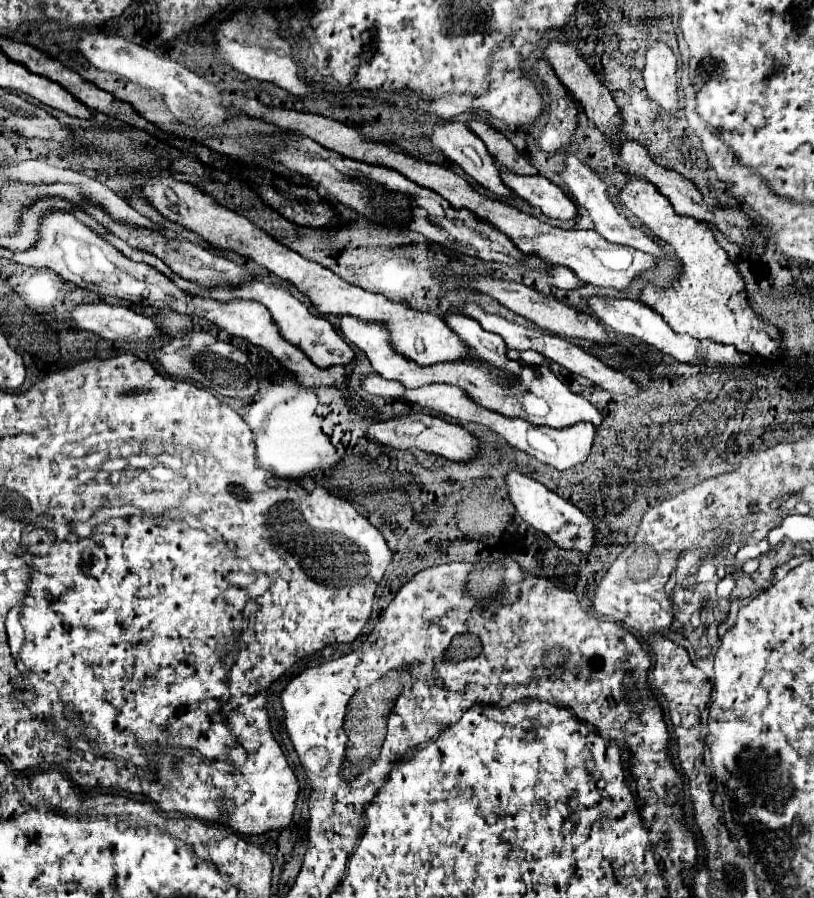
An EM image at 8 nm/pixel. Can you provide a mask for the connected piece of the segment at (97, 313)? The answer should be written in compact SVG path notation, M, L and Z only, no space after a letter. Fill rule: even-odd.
M105 302L79 304L69 310L69 316L81 330L89 330L107 340L139 342L159 334L147 316L141 316L125 306L111 306Z

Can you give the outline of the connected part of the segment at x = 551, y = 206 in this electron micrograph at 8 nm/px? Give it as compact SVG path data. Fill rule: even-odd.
M503 166L499 168L501 178L515 196L539 208L543 214L559 220L569 220L575 216L575 204L565 196L565 192L543 176L517 176Z

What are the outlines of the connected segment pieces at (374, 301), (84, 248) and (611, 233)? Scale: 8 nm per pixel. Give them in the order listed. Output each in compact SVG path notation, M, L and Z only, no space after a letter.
M167 178L167 180L147 180L139 188L143 190L145 198L165 218L169 218L177 224L183 224L185 228L197 232L205 242L209 242L217 248L233 250L241 256L247 256L247 258L255 260L257 264L265 266L275 276L279 276L283 280L289 280L291 284L295 284L295 288L303 296L307 296L313 302L313 306L321 314L337 314L337 316L351 314L351 316L357 316L357 318L363 318L363 320L385 322L387 328L391 330L391 342L393 342L395 350L401 352L403 356L407 356L409 360L417 362L419 366L431 366L431 364L437 364L437 362L461 360L461 358L467 356L467 348L463 346L463 342L457 338L457 334L453 330L447 328L447 324L439 316L429 314L429 312L415 312L405 304L389 302L381 294L365 292L363 288L341 280L329 268L325 268L317 262L309 262L309 260L301 258L297 252L281 246L267 232L263 232L253 222L249 222L245 216L239 216L233 210L227 210L225 206L219 206L213 198L209 198L207 194L197 190L193 184Z
M47 210L41 220L39 220L39 240L35 246L31 246L25 252L13 252L13 250L3 250L3 256L9 260L15 260L19 264L35 266L35 268L51 268L57 272L63 280L73 282L75 286L93 290L101 296L113 296L113 280L115 274L161 274L157 268L143 264L143 262L133 262L125 258L115 246L105 242L105 238L97 236L89 226L77 222L77 218L71 212L63 210Z
M565 154L565 168L559 172L559 176L561 176L565 188L569 190L569 194L575 198L575 202L581 208L585 208L589 212L589 216L593 218L595 232L599 232L603 238L607 238L613 244L623 244L623 246L631 246L635 250L641 250L641 252L647 252L653 256L661 256L661 248L657 246L657 242L651 240L645 232L641 232L629 224L629 220L611 204L611 200L607 196L607 186L597 178L597 174L589 166L581 164L577 156Z

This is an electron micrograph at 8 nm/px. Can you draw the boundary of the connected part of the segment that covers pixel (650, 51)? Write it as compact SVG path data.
M653 42L645 52L643 80L647 94L665 110L677 110L677 58L663 42Z

